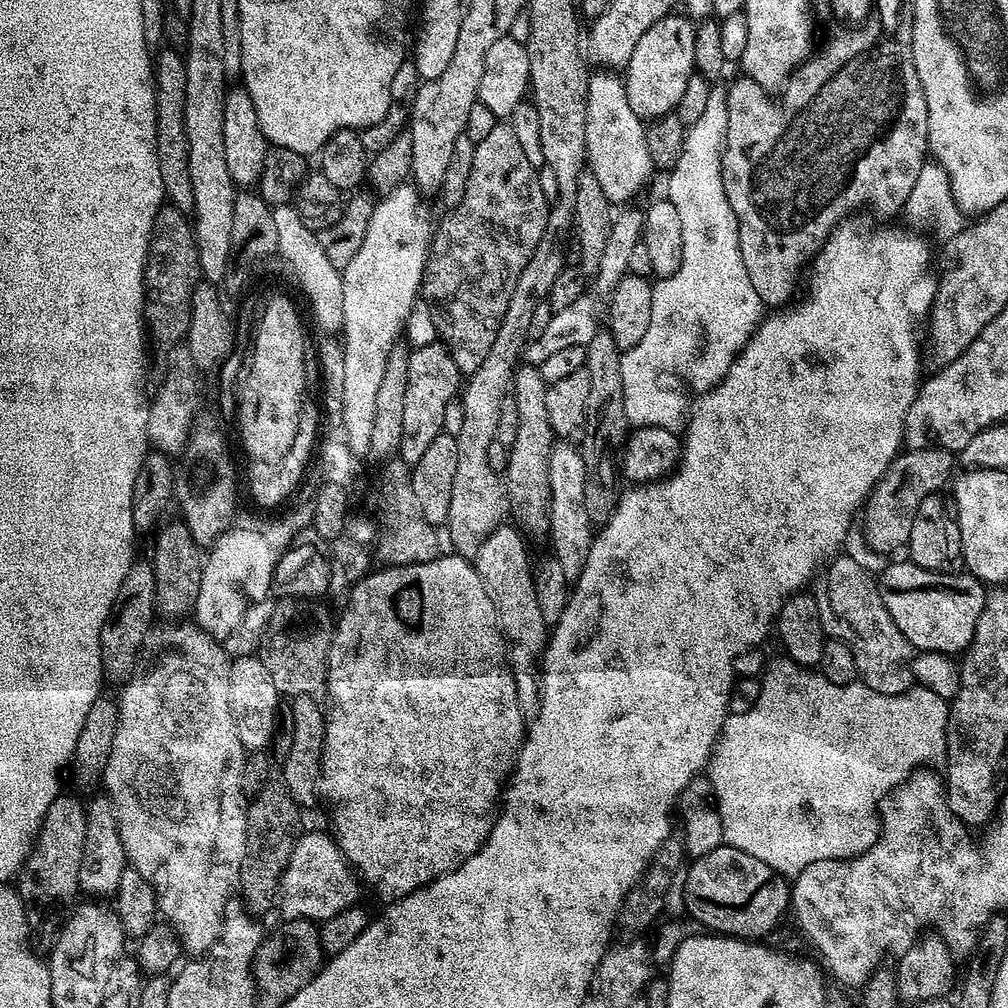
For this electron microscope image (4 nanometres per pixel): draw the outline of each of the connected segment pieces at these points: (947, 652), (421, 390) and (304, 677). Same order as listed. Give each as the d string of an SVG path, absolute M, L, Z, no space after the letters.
M903 559L897 564L889 563L878 576L880 597L886 610L890 610L890 618L894 618L894 626L898 626L898 630L902 630L902 634L906 634L906 638L917 653L937 652L951 658L956 656L955 652L963 653L974 638L974 626L978 626L978 618L984 609L985 585L971 574L931 572L912 563L911 559Z
M433 342L430 345L422 346L413 351L410 356L411 363L416 364L446 364L448 368L444 368L441 372L432 372L428 376L428 385L424 385L422 381L416 378L409 379L406 386L406 402L402 410L402 442L398 456L401 460L409 465L416 464L418 458L422 458L422 454L426 454L430 442L434 442L434 438L444 427L444 411L448 405L448 401L453 399L452 392L462 380L462 373L452 364L452 355L448 352L447 347L443 343Z
M284 598L276 605L274 614L264 631L263 641L258 649L260 661L266 666L270 678L281 697L310 696L320 691L328 683L328 655L334 635L334 612L327 603L320 598L302 600L299 598Z

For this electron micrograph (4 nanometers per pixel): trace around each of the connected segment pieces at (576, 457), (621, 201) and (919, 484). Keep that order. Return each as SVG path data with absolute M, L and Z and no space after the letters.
M567 441L555 443L551 450L549 473L551 504L548 507L548 538L552 544L551 553L569 582L575 582L585 565L594 535L594 523L586 512L587 472L579 449Z
M612 70L596 71L589 75L586 94L586 164L605 191L610 204L624 206L635 201L632 199L654 175L650 153L646 148L646 124L641 116L630 110L623 79Z
M931 447L916 451L905 451L897 456L896 461L888 467L888 473L880 483L875 484L862 509L864 524L862 531L866 542L875 551L891 554L905 547L910 538L910 526L914 526L914 514L918 514L918 506L926 502L926 498L937 495L944 483L951 481L953 453L945 448Z

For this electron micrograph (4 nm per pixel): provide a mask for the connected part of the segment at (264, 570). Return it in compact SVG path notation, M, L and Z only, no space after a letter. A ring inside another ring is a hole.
M307 500L262 529L234 526L224 532L205 557L194 609L195 623L216 639L225 640L231 636L248 605L269 597L276 566L281 565L286 549L302 534L300 532L311 527L313 516L313 503Z

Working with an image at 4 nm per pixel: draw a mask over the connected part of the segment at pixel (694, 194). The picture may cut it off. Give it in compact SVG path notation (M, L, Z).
M712 87L710 99L707 100L698 122L687 125L681 157L666 176L666 198L674 206L674 210L678 210L678 219L682 221L682 262L675 274L657 279L653 283L650 326L646 334L642 334L642 342L627 349L620 358L626 418L629 425L638 428L658 426L679 429L685 423L690 405L696 397L710 391L728 373L744 348L744 343L756 331L756 326L762 319L760 299L758 294L754 294L754 286L750 286L746 266L742 266L736 215L734 210L730 210L730 202L722 186L720 154L724 150L728 121L727 97L727 87Z

